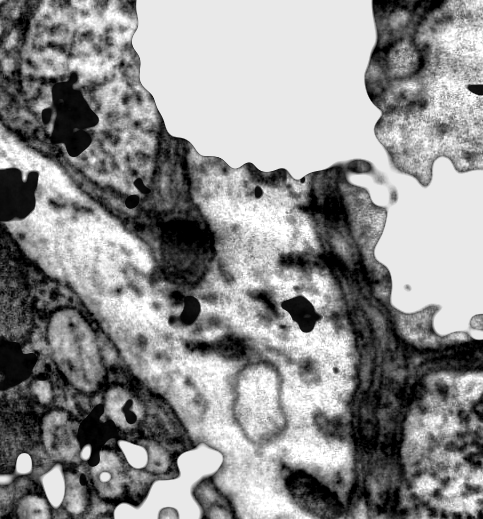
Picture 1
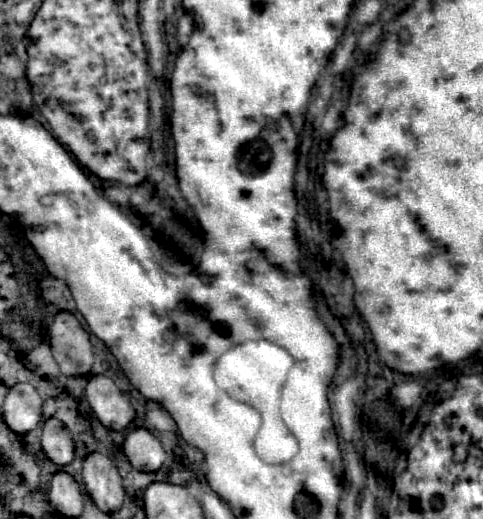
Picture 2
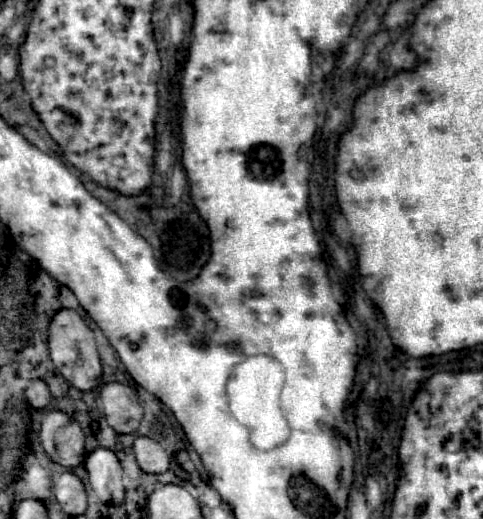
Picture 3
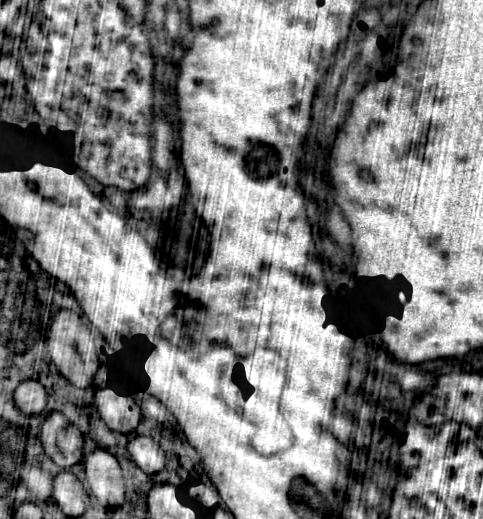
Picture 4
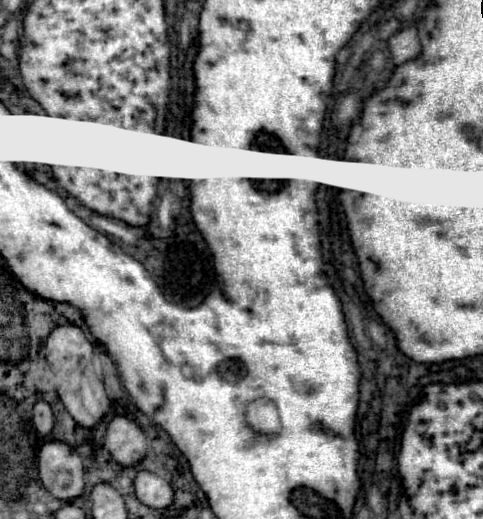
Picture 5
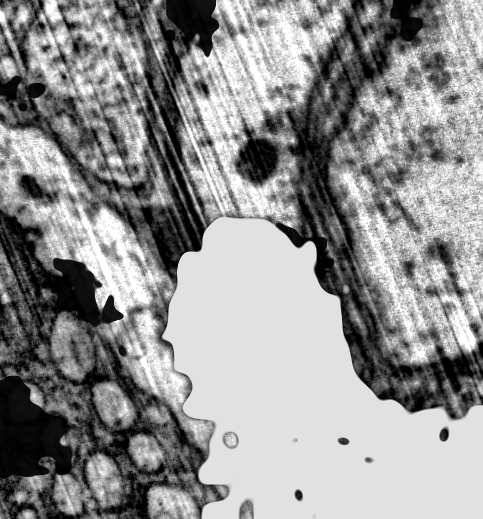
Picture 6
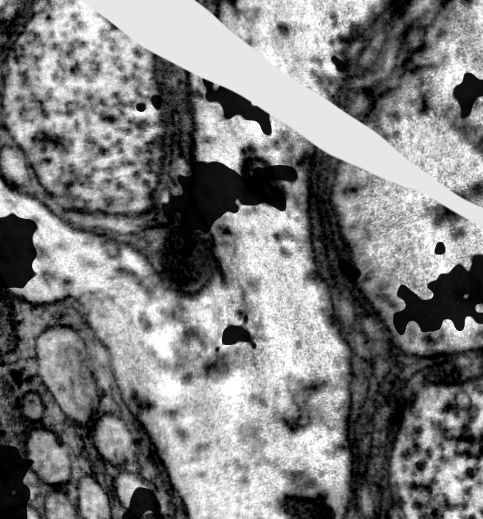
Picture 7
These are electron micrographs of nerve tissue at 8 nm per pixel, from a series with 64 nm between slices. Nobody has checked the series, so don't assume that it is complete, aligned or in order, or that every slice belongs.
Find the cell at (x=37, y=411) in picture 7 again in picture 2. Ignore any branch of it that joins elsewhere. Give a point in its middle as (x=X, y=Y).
(x=22, y=410)

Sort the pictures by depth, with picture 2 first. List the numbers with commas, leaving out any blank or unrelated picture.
2, 6, 4, 3, 1, 5, 7

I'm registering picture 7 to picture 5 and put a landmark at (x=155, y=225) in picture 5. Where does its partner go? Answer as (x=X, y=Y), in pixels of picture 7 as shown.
(x=154, y=208)

